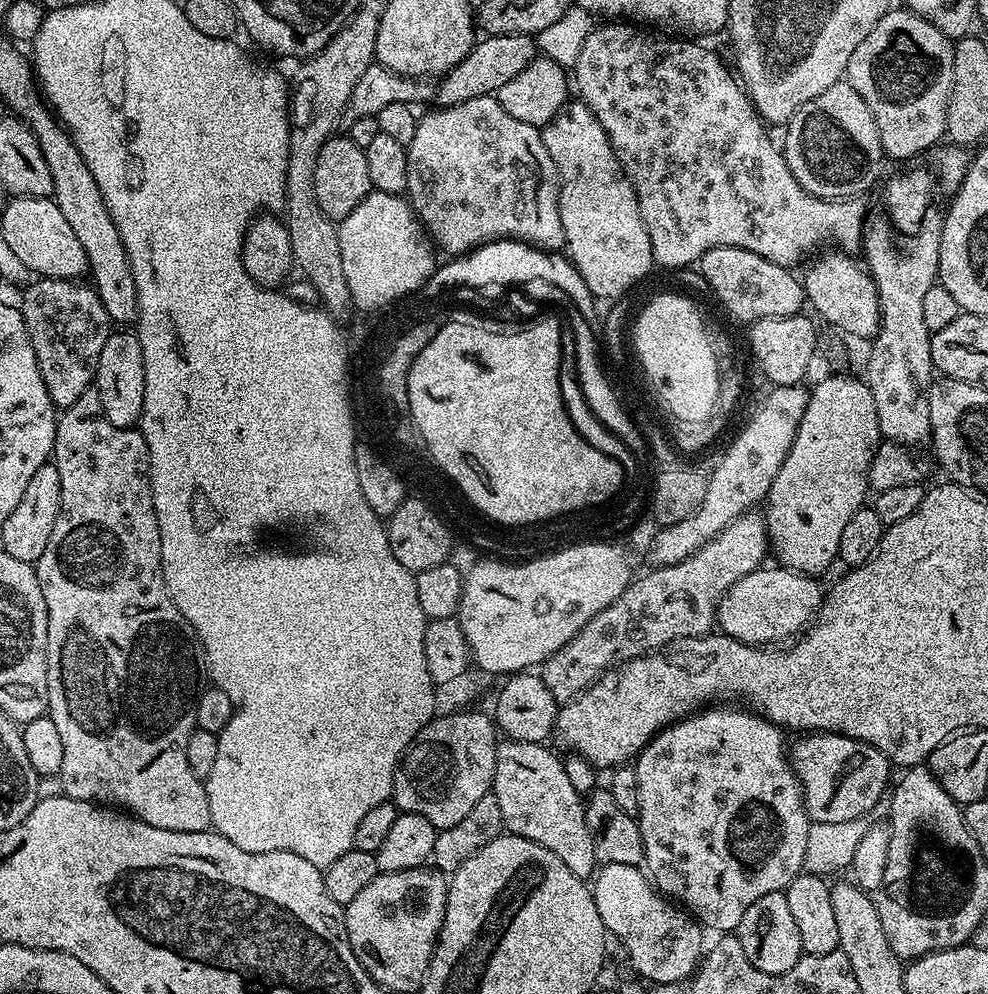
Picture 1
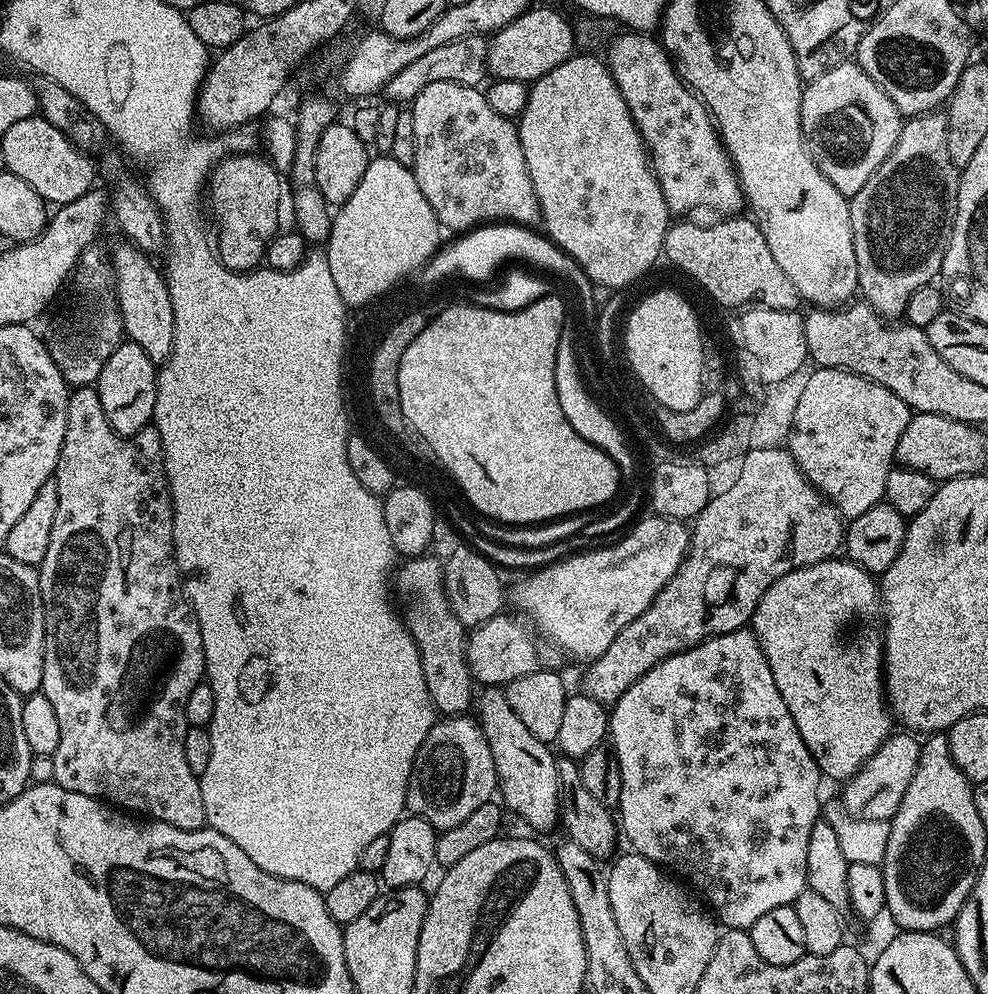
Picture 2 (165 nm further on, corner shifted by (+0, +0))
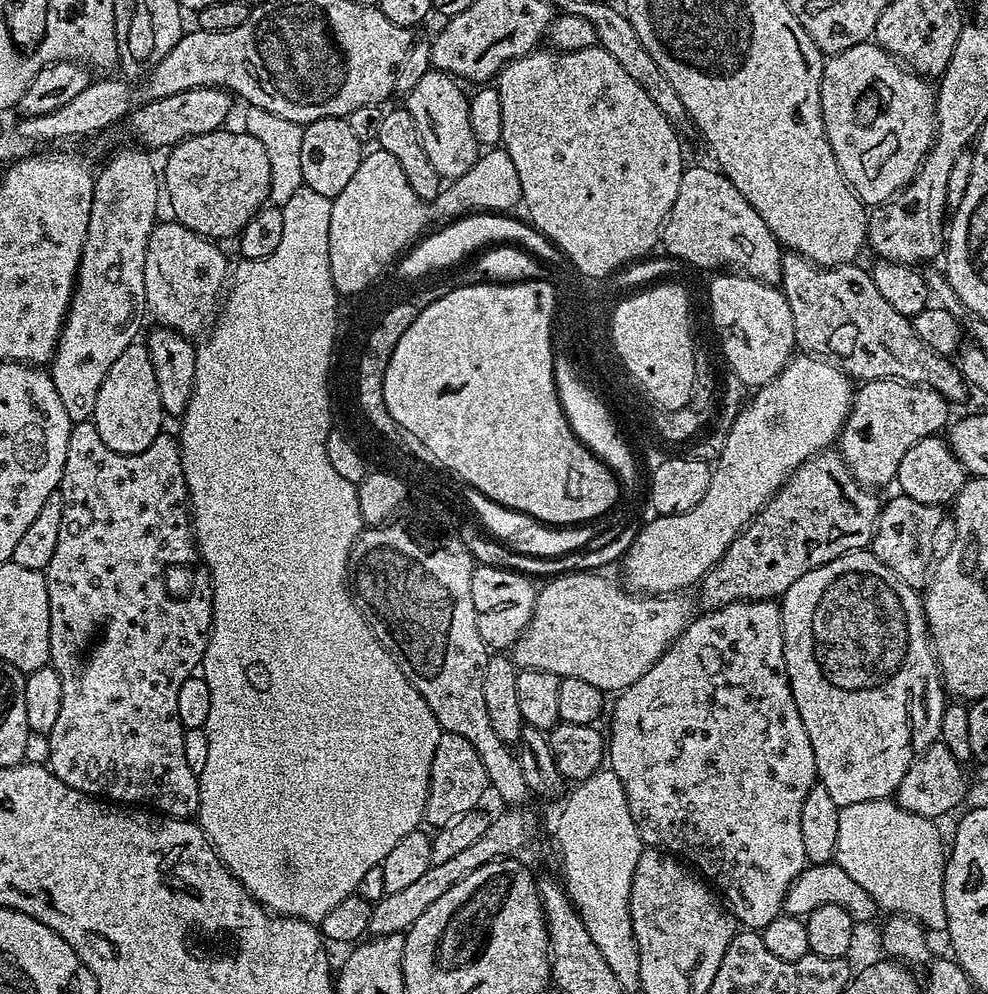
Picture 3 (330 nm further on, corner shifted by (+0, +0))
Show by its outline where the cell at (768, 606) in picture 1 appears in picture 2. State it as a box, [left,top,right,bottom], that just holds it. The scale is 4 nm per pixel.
[750,558,894,782]

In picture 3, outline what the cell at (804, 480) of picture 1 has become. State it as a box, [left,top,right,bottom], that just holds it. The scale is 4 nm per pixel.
[838,380,950,490]

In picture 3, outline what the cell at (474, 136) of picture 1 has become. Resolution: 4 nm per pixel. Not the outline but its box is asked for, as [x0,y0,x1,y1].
[406,70,478,182]

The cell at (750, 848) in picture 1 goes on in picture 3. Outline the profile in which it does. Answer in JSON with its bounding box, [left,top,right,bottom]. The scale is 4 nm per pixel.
[606,600,818,930]

